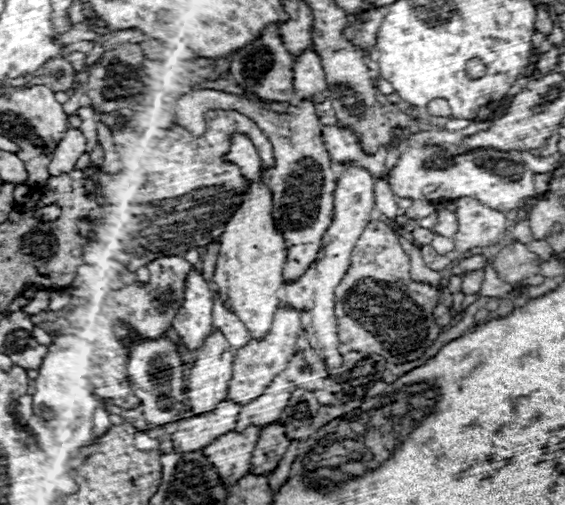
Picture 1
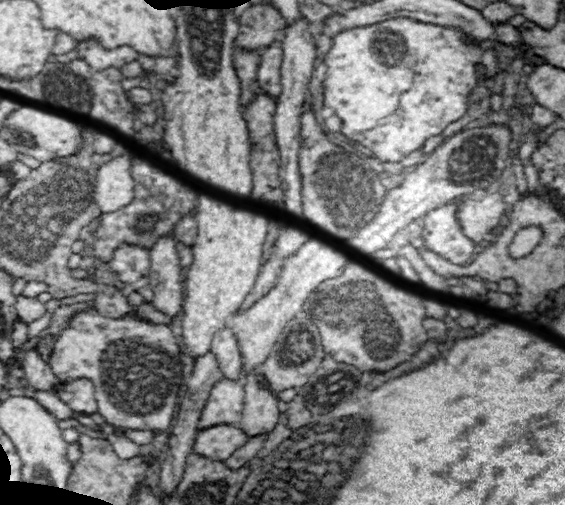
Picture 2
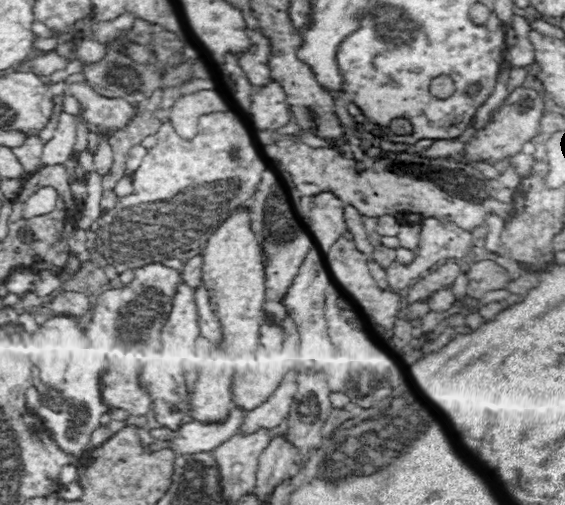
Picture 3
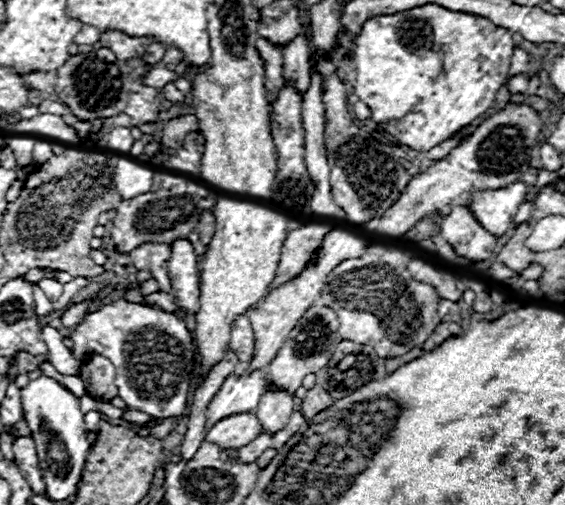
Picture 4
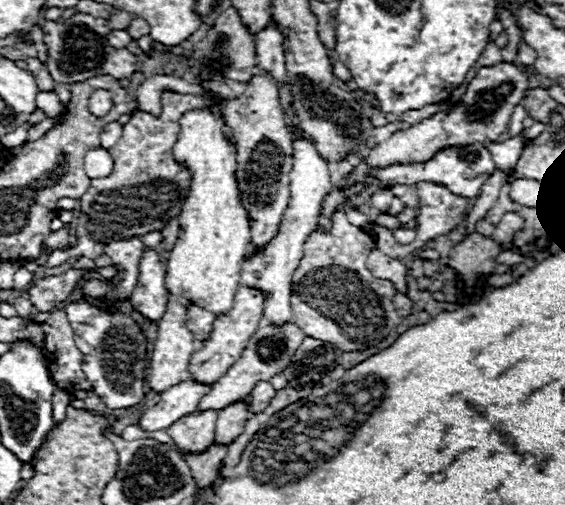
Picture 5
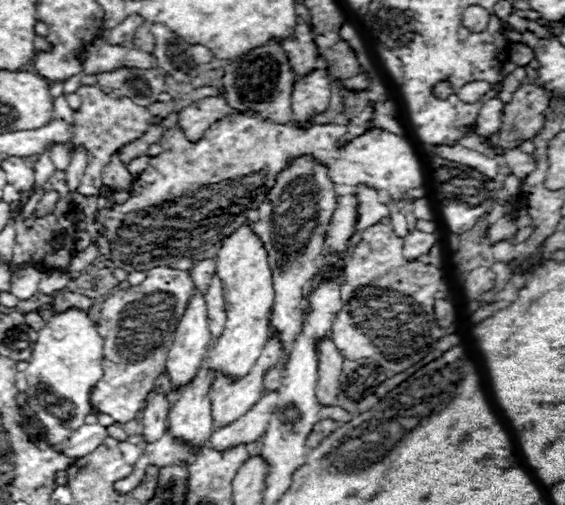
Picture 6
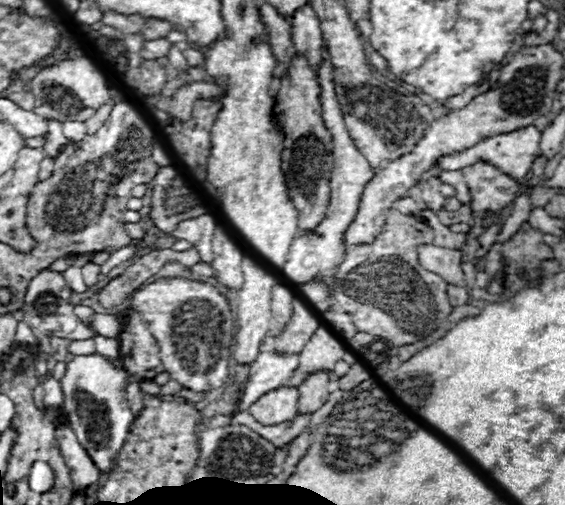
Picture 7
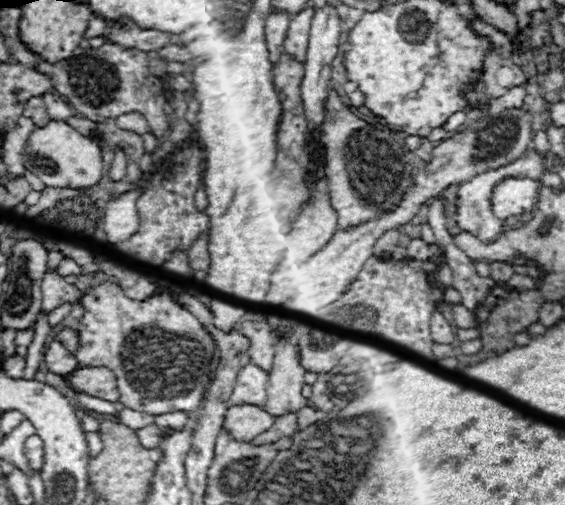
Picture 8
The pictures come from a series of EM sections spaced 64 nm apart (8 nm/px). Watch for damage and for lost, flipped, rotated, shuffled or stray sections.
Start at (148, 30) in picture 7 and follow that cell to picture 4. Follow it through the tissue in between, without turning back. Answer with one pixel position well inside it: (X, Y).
(154, 54)

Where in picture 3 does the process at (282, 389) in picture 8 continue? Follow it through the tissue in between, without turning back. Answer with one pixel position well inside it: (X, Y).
(280, 460)

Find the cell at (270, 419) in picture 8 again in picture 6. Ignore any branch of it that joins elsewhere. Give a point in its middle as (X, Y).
(210, 504)

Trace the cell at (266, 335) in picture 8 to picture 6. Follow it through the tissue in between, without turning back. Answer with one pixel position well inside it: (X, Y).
(214, 298)

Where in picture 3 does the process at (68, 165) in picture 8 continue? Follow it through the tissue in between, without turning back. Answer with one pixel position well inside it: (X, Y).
(19, 102)

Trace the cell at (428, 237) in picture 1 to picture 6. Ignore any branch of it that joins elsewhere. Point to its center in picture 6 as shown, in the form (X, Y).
(417, 244)

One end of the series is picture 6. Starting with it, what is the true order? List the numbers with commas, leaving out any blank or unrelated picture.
6, 3, 1, 5, 7, 4, 2, 8

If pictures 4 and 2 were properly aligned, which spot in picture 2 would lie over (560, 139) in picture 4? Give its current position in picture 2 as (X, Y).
(534, 148)

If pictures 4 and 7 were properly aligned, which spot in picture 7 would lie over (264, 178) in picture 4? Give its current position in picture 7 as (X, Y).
(280, 137)

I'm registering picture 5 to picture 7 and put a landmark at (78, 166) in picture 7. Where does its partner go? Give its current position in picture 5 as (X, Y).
(13, 173)

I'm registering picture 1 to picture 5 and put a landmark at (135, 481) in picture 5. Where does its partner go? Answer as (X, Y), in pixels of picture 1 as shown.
(180, 494)

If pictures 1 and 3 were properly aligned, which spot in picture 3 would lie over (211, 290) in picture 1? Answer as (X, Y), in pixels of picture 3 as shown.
(196, 296)

